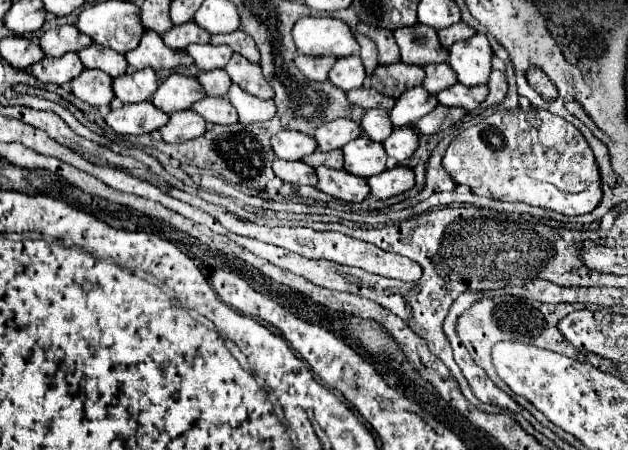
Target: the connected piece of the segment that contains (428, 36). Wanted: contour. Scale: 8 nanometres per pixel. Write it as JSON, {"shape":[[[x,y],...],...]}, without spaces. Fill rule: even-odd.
{"shape":[[[415,24],[411,28],[399,28],[393,32],[395,42],[401,50],[401,62],[427,66],[447,62],[447,50],[441,48],[435,28]]]}

